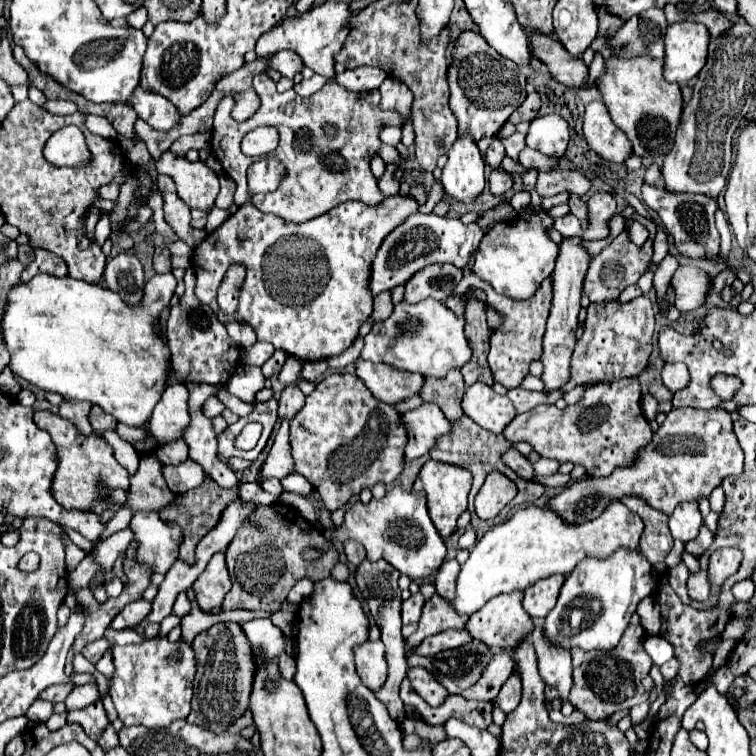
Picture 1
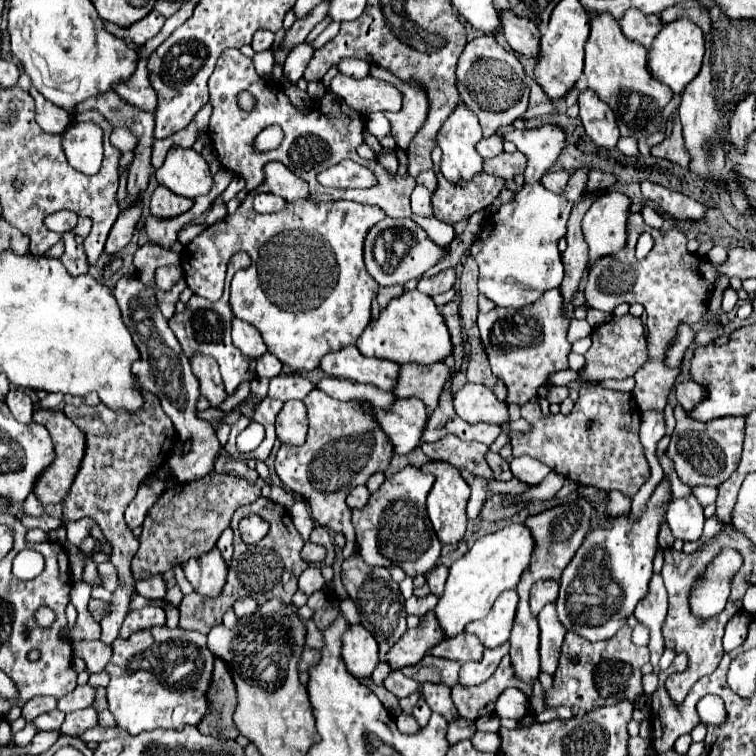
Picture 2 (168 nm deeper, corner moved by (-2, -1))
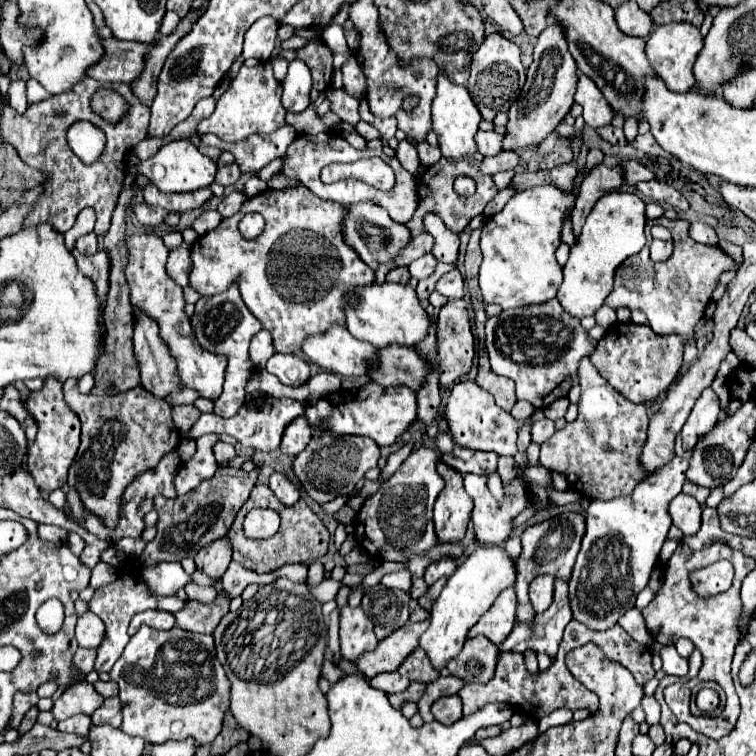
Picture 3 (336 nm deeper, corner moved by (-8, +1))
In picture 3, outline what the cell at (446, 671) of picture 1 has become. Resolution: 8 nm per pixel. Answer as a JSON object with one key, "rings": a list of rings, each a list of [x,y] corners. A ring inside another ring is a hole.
{"rings":[[[420,647],[402,661],[398,673],[408,677],[410,681],[420,681],[420,683],[430,683],[440,677],[436,675],[436,671],[432,671],[432,665],[428,663],[428,657],[424,655],[424,651],[420,651]]]}

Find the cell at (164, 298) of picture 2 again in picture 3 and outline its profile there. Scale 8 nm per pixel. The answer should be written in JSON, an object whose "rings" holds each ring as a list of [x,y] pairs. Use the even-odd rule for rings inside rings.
{"rings":[[[154,233],[132,235],[126,239],[126,247],[128,247],[128,263],[124,267],[124,275],[126,275],[126,283],[130,287],[132,311],[146,313],[150,319],[154,319],[158,323],[160,337],[168,345],[170,355],[176,359],[176,375],[180,379],[180,385],[188,387],[188,389],[196,389],[200,397],[216,401],[222,393],[226,357],[208,353],[196,341],[194,331],[190,327],[190,319],[184,313],[186,303],[182,297],[182,287],[172,283],[172,277],[166,273],[168,249],[162,243],[162,237],[158,237]]]}

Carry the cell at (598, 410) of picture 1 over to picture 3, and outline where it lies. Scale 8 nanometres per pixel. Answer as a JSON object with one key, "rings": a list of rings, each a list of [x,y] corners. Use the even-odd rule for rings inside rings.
{"rings":[[[588,359],[580,365],[580,387],[582,397],[578,401],[578,419],[574,423],[566,423],[562,431],[556,431],[546,443],[542,443],[540,463],[548,471],[564,473],[570,489],[588,499],[608,501],[628,495],[628,491],[646,477],[636,459],[644,447],[648,411],[644,405],[634,405],[622,399],[622,395],[614,391],[604,377],[600,377]]]}

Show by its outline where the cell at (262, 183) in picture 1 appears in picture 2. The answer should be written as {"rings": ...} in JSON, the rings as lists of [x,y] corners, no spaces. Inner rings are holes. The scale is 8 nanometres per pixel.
{"rings":[[[270,161],[264,165],[264,181],[246,195],[234,215],[206,227],[192,243],[182,249],[182,269],[188,287],[210,301],[218,301],[222,293],[222,281],[226,275],[226,263],[236,251],[250,255],[252,265],[246,271],[236,273],[230,285],[230,309],[238,319],[252,323],[270,353],[274,353],[282,365],[292,371],[312,371],[318,367],[326,353],[340,351],[348,345],[356,345],[362,329],[372,319],[372,301],[378,295],[378,283],[370,277],[364,265],[364,239],[368,231],[386,219],[386,213],[376,205],[362,205],[354,201],[328,201],[312,203],[308,199],[308,185],[302,177],[292,173],[284,163]],[[258,193],[274,193],[288,201],[282,213],[260,215],[252,207],[252,199]]]}

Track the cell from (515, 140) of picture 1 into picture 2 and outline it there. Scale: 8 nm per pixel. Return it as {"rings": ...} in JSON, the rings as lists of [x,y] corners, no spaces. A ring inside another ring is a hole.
{"rings":[[[492,35],[478,37],[464,47],[458,59],[456,79],[460,99],[480,119],[480,125],[484,127],[484,137],[492,137],[498,133],[500,127],[512,125],[528,107],[526,73],[520,61],[502,45],[498,45]]]}

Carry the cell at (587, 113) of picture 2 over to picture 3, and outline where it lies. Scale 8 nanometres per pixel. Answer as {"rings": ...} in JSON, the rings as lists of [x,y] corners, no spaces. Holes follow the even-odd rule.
{"rings":[[[578,73],[578,87],[576,87],[574,101],[584,107],[586,125],[590,125],[594,129],[598,129],[602,125],[610,125],[612,115],[614,115],[612,107],[608,105],[608,101],[600,93],[600,89],[594,85],[594,81],[582,73]]]}

